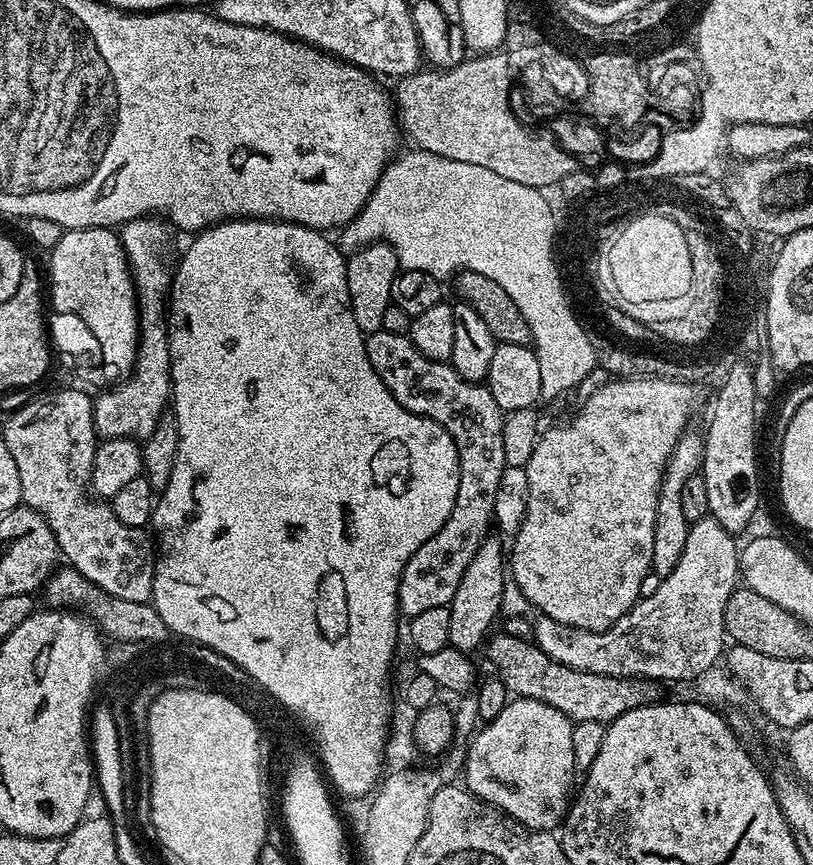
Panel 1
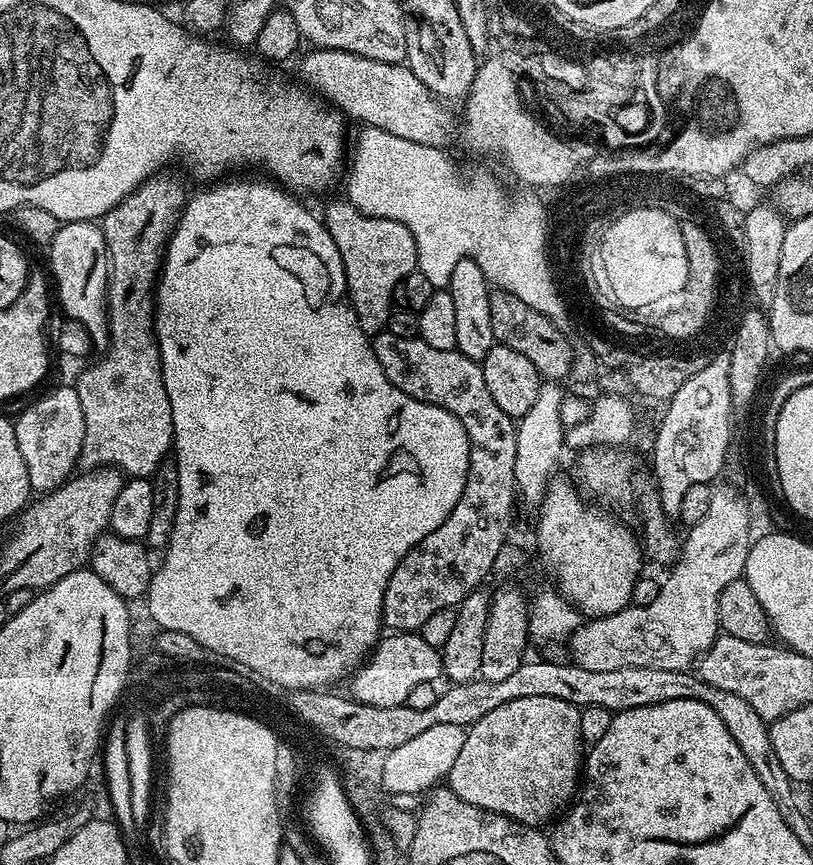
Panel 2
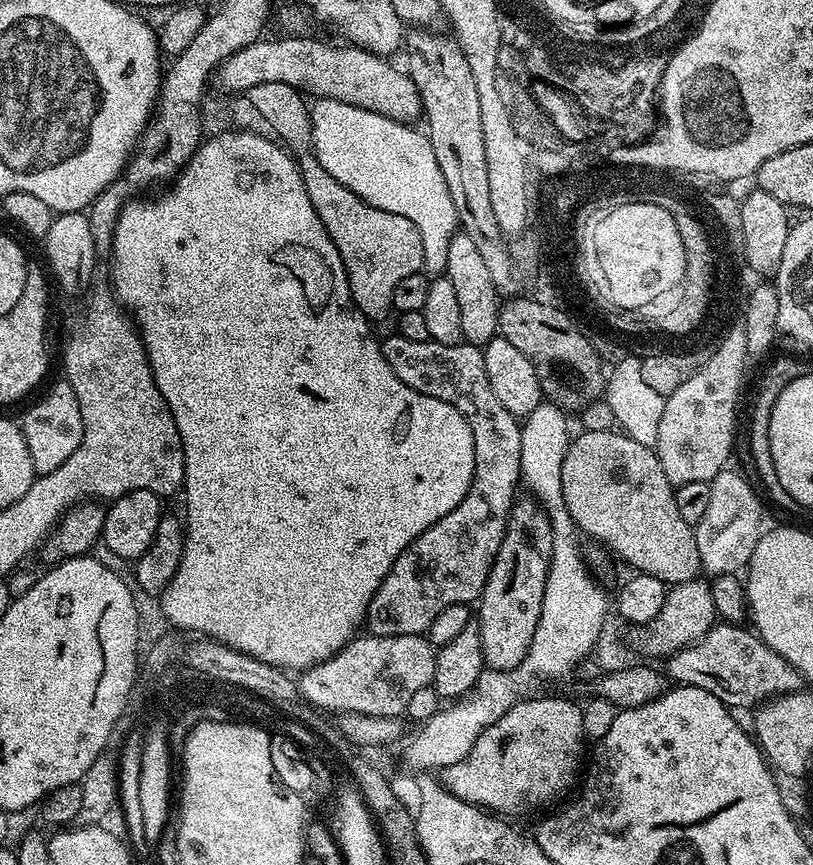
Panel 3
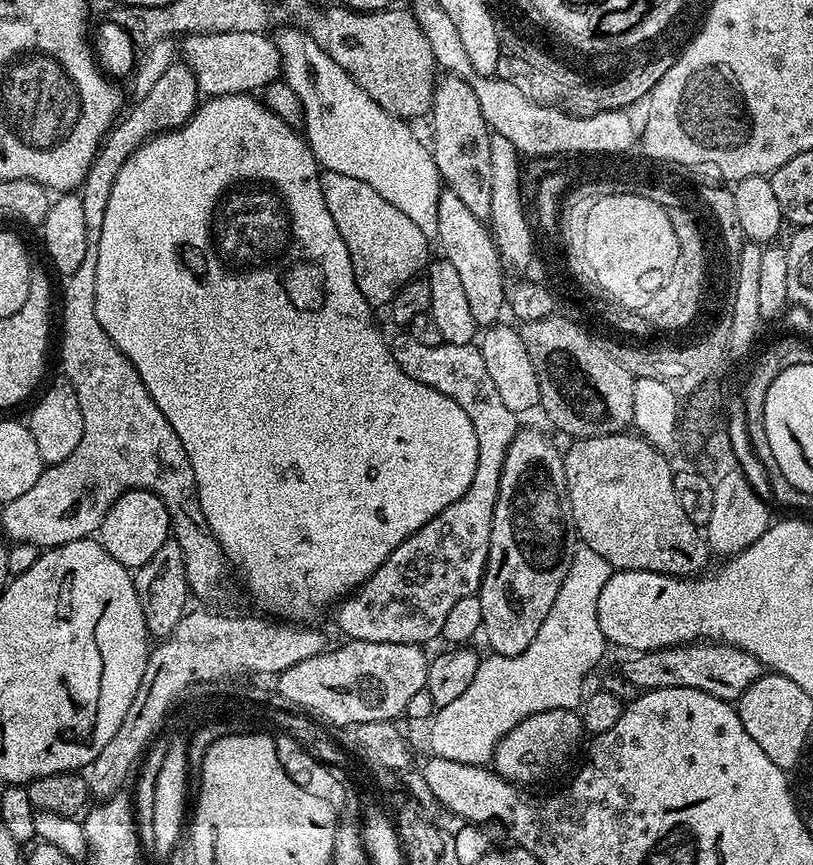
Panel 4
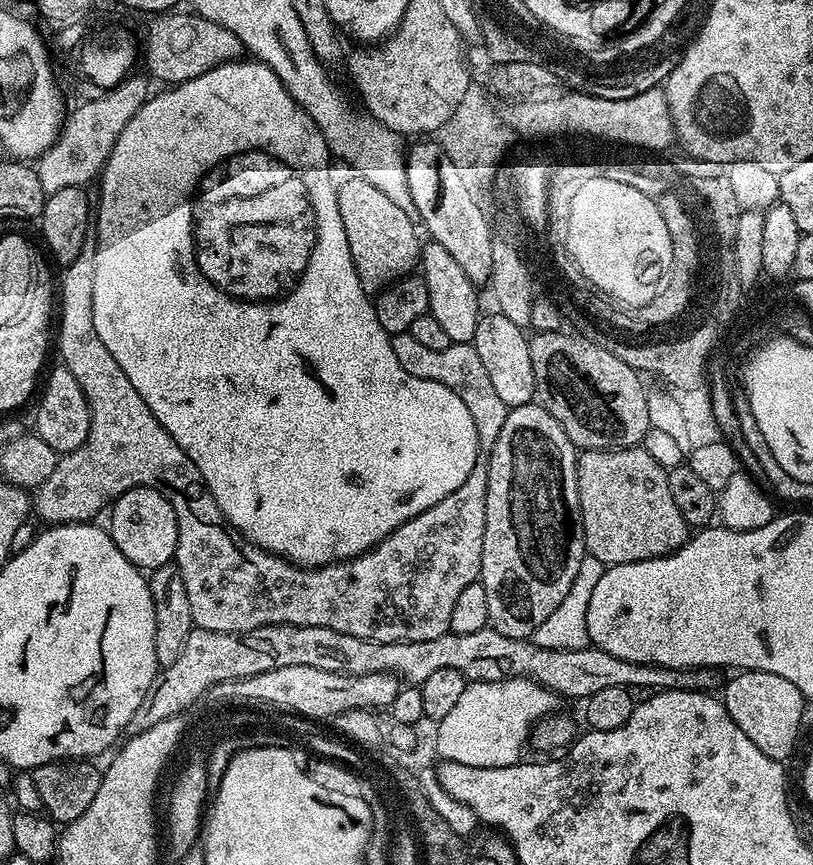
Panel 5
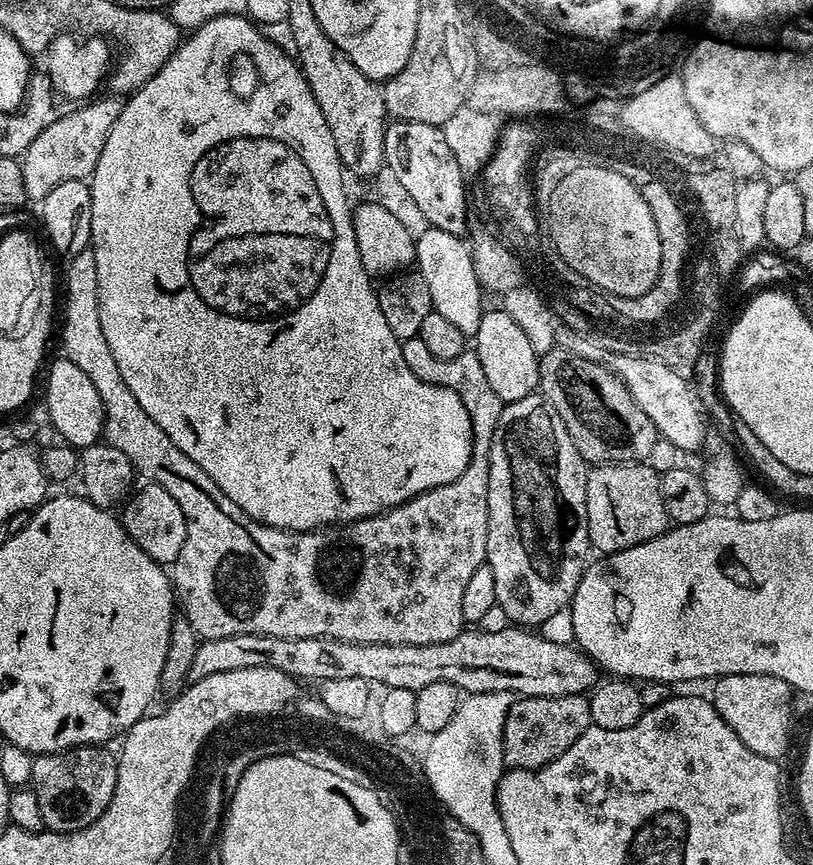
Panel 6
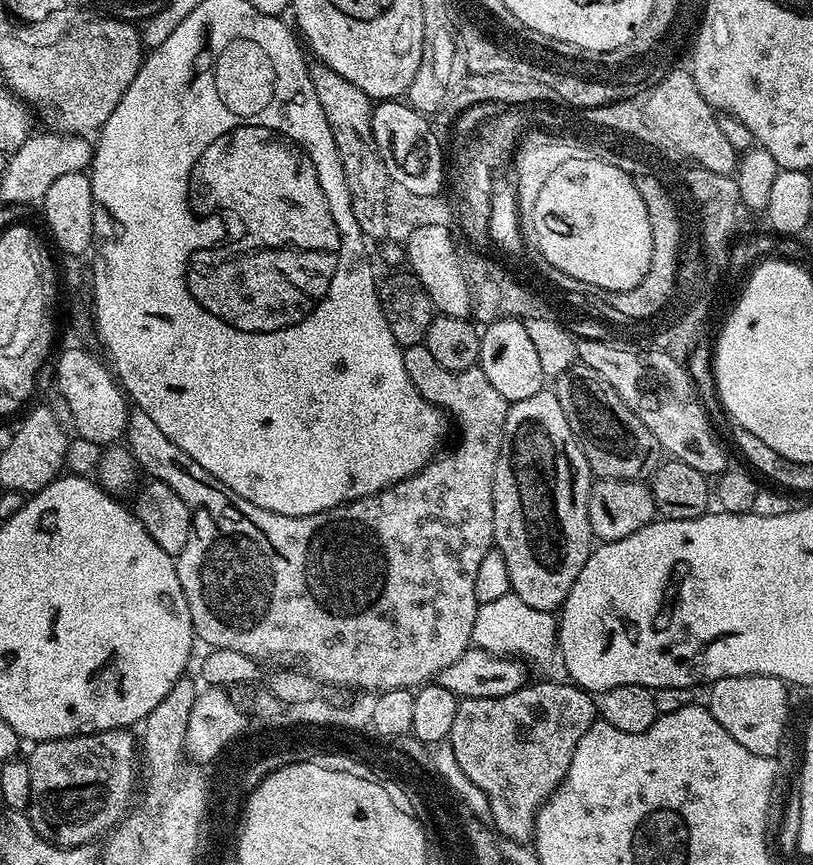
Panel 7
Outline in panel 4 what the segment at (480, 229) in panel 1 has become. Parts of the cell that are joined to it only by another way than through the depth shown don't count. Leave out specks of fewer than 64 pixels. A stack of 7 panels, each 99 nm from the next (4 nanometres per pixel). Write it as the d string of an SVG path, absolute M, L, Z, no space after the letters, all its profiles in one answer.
M291 26L281 29L280 33L275 33L274 41L280 51L282 80L294 90L301 103L302 132L316 156L316 163L321 169L337 171L366 182L387 202L402 210L430 242L435 241L442 181L429 145L424 145L400 117L382 110L382 106L378 106L378 102L374 102L374 98L370 98L370 94L366 94L366 90L362 90L362 86L358 86L358 82L354 82L354 78L350 78L350 74L346 74L346 70L342 70L342 66L338 66L338 62L334 62L334 58L330 58L330 54L326 54L326 50L322 50L322 46L318 46L318 42L314 42L308 33Z

